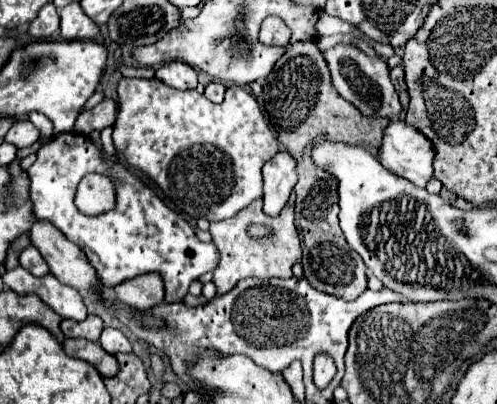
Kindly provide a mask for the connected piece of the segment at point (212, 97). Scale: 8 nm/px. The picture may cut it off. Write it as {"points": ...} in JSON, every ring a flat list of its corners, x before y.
{"points":[[209,83,205,87,205,97,213,103,221,103,223,101,223,93,225,93,225,85,221,83]]}

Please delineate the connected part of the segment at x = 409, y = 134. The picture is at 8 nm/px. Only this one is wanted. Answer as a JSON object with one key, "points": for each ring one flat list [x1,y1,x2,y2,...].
{"points":[[403,119,391,121,383,131,383,141,377,151,377,161,397,173,407,177,417,187,425,187,433,177,433,145,423,133,417,133]]}

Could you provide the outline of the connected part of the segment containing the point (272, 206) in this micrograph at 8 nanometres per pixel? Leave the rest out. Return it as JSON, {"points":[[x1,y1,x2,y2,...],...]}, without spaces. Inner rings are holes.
{"points":[[279,151,263,165,263,213,277,217,287,205,295,183,297,161,287,151]]}

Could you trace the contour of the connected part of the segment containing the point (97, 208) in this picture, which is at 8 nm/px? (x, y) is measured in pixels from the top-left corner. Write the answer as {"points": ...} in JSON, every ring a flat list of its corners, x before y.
{"points":[[89,175,81,181,75,203,83,213,89,213,89,215,107,211,115,207,114,185,101,175]]}

